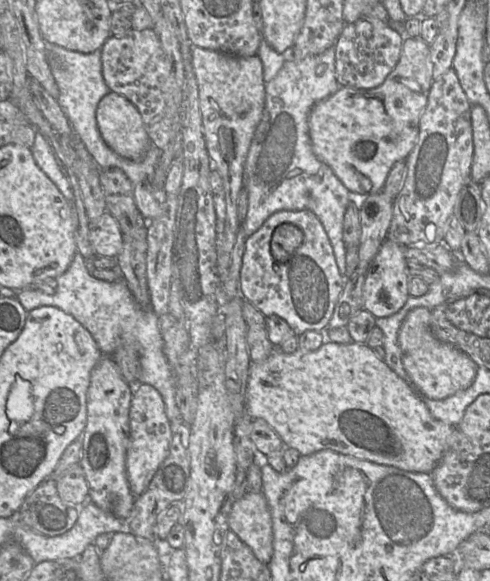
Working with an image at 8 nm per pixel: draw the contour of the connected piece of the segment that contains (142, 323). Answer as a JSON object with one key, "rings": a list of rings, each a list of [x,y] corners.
{"rings":[[[76,252],[68,269],[56,278],[57,290],[53,295],[48,295],[37,288],[25,288],[18,291],[16,299],[29,312],[41,306],[54,306],[65,313],[73,316],[80,322],[92,335],[99,349],[104,355],[112,356],[122,343],[138,343],[140,346],[140,365],[139,383],[153,386],[161,395],[166,415],[172,427],[172,433],[180,433],[180,427],[184,423],[180,409],[176,403],[177,379],[173,367],[169,364],[164,352],[164,340],[158,324],[158,316],[153,309],[141,307],[134,299],[127,283],[124,279],[115,282],[100,280],[91,276],[87,271],[86,259],[80,252]]]}

